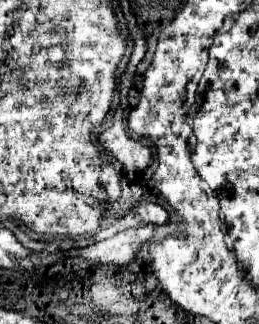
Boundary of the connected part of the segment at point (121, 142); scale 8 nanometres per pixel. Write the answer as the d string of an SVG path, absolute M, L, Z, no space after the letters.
M120 110L114 112L112 126L108 126L98 136L98 140L118 162L122 162L124 170L128 170L128 172L130 170L142 170L150 162L150 148L138 146L138 140L134 140L126 134L126 126L122 122Z

